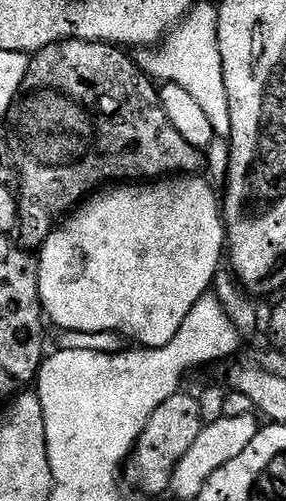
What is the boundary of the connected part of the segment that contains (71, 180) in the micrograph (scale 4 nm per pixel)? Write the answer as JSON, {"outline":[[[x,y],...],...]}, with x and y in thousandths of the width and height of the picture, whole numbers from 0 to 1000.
{"outline":[[[266,74],[213,86],[175,86],[105,120],[84,166],[87,188],[73,198],[80,224],[66,230],[70,265],[112,277],[77,327],[84,487],[147,487],[238,423],[392,361],[552,361],[629,345],[675,349],[713,339],[713,303],[619,265],[570,214],[559,176],[542,176],[545,160],[430,102],[441,100],[385,86]]]}

